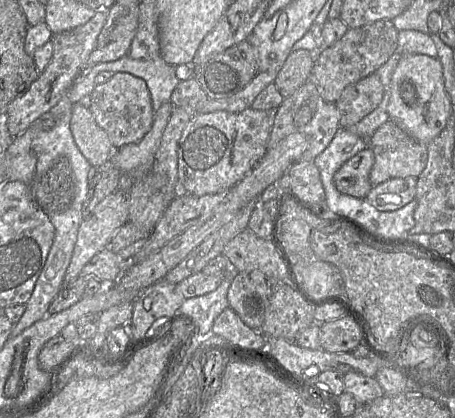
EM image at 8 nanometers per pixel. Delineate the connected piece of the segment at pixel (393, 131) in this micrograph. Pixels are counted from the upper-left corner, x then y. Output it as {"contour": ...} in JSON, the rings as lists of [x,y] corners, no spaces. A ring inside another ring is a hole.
{"contour":[[[392,120],[387,121],[375,131],[368,140],[368,147],[373,151],[375,158],[369,175],[373,186],[393,178],[417,178],[427,164],[427,145],[413,138]]]}

